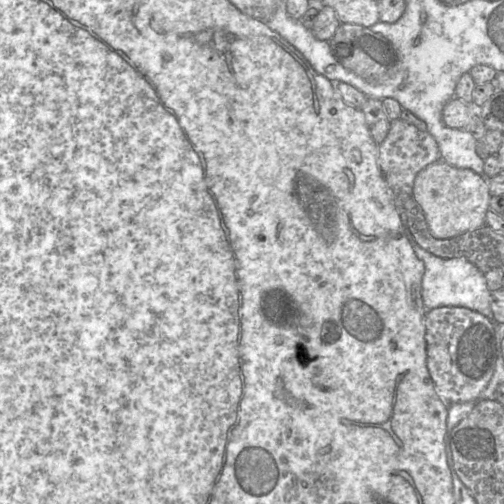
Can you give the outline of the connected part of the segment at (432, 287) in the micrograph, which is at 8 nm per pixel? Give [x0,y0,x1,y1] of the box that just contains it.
[403,224,494,320]

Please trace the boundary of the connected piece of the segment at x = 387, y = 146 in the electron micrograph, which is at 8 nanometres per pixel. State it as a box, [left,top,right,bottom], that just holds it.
[378,119,441,208]

